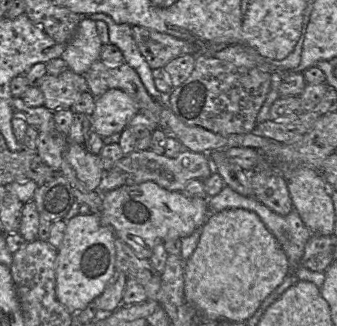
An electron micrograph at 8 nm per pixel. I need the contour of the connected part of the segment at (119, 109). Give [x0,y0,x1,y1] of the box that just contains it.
[90,89,138,138]

